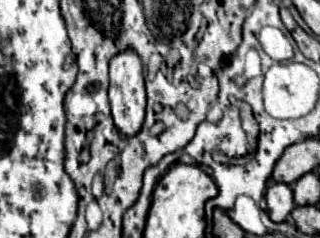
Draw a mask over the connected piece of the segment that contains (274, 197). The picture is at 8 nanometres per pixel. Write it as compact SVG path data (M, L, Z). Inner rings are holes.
M288 184L270 186L266 192L266 200L268 200L268 216L272 222L284 222L296 206L292 188Z

